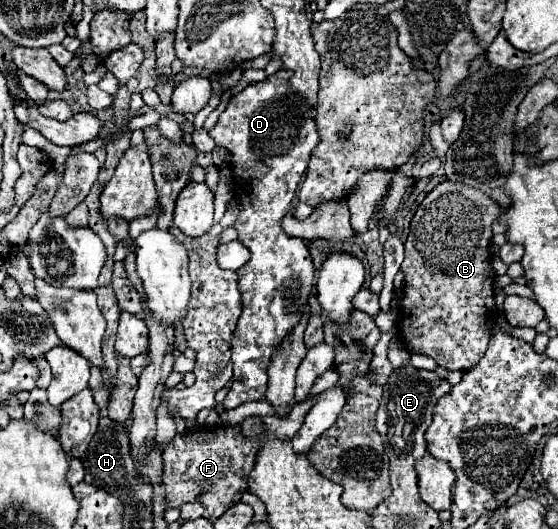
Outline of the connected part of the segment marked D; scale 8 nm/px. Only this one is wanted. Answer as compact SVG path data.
M279 70L235 94L209 136L217 146L231 152L229 166L233 168L235 182L249 184L249 190L243 190L245 194L237 194L241 214L233 224L239 232L239 242L251 252L251 258L237 270L243 312L231 340L233 384L223 400L225 408L237 408L243 402L263 398L273 348L293 330L301 306L313 288L315 268L309 250L301 238L291 238L283 232L281 218L289 212L297 184L319 142L319 134L313 110L289 90L289 72Z

